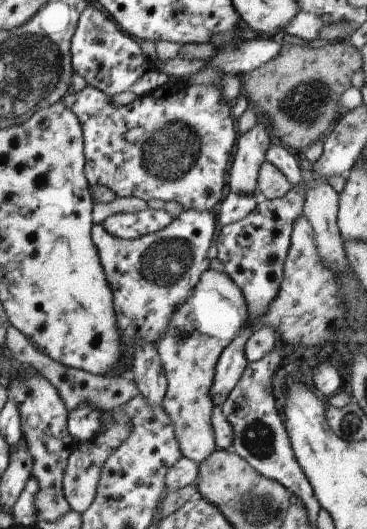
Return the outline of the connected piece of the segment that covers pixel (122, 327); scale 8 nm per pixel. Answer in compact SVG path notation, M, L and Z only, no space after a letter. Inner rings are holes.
M184 209L165 229L137 239L115 237L105 231L102 224L94 224L93 243L113 291L113 309L129 367L133 367L135 345L145 341L157 347L157 341L165 335L175 310L187 301L193 286L199 283L203 272L209 269L207 251L217 229L215 218L212 211Z

